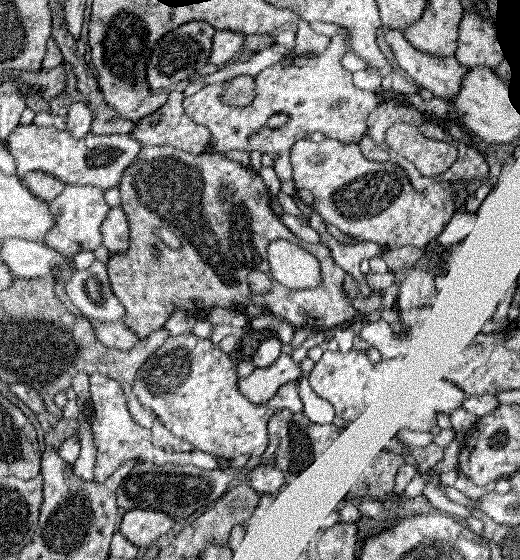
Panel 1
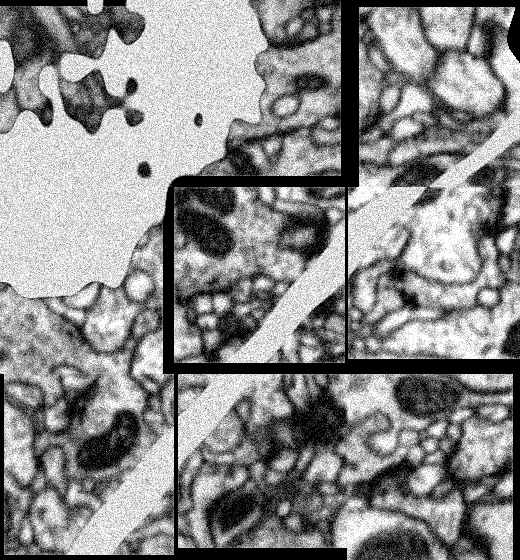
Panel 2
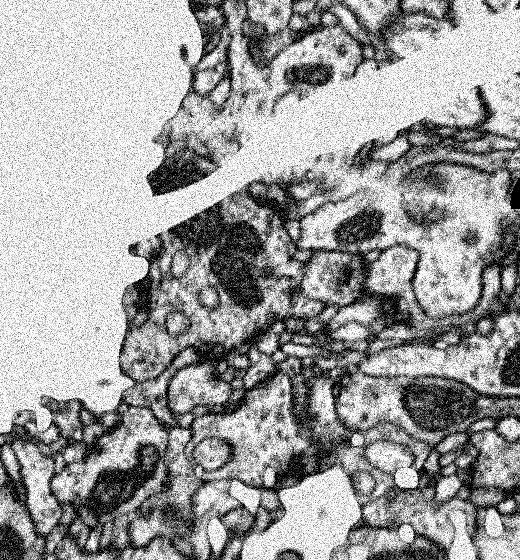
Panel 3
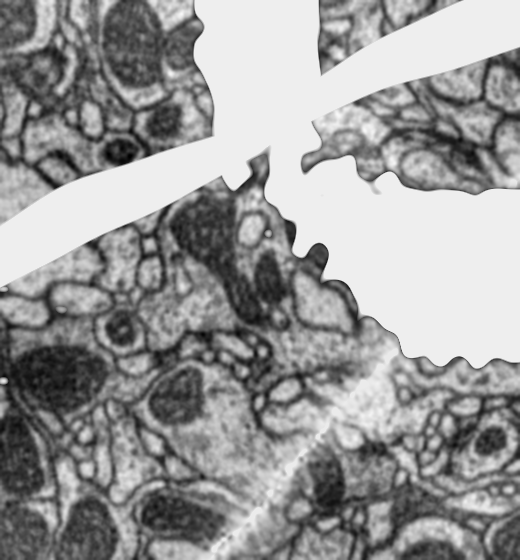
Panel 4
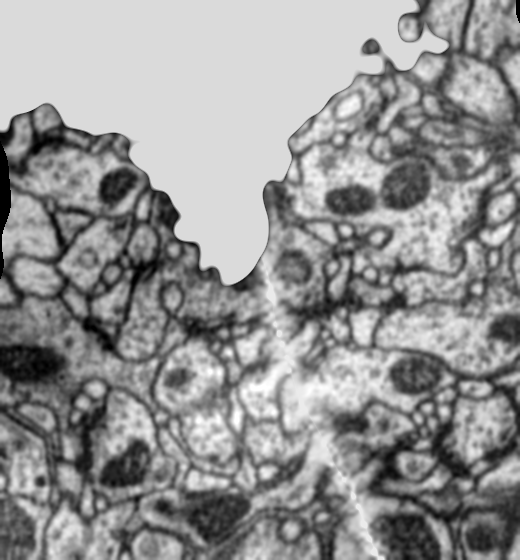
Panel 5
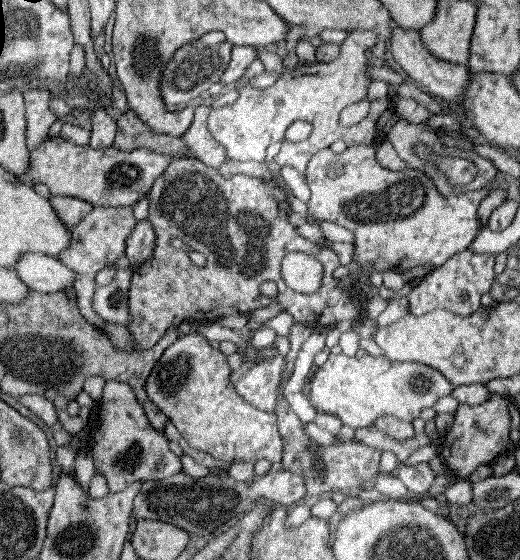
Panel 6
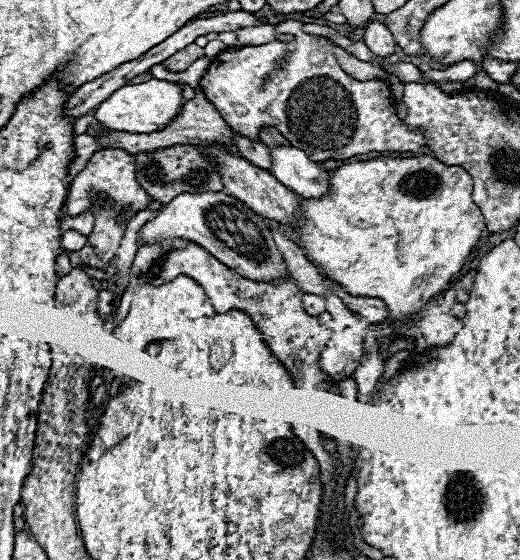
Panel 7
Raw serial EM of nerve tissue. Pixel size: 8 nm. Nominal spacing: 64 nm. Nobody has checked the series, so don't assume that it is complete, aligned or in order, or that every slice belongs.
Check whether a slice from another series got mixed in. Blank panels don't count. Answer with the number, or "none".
7

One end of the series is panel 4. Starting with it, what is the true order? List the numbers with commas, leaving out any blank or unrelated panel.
4, 1, 6, 5, 2, 3

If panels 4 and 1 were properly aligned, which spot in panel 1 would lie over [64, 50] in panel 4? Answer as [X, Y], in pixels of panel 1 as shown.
[59, 62]

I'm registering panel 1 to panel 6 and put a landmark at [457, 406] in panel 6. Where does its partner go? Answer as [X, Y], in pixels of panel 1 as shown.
[477, 418]

